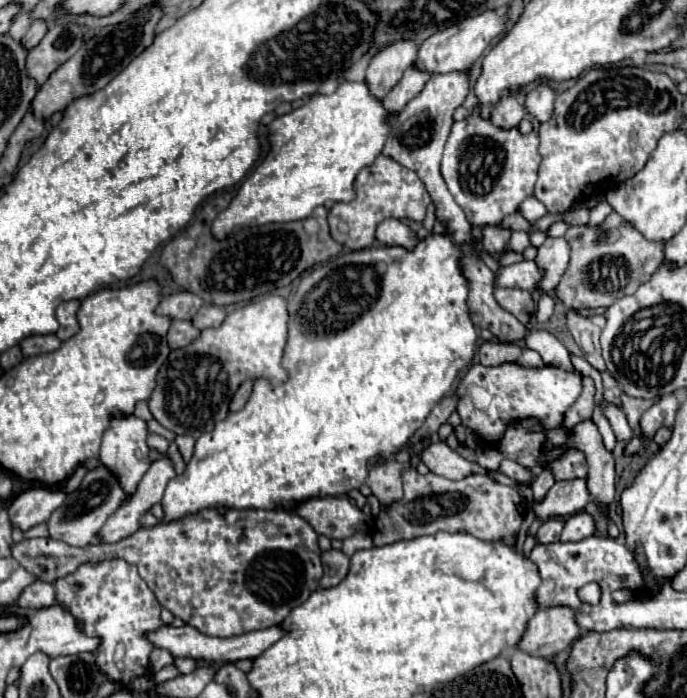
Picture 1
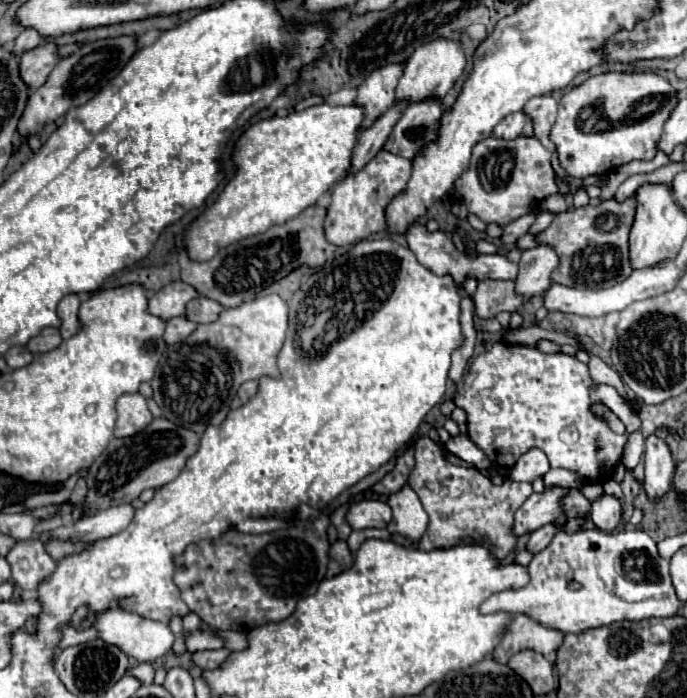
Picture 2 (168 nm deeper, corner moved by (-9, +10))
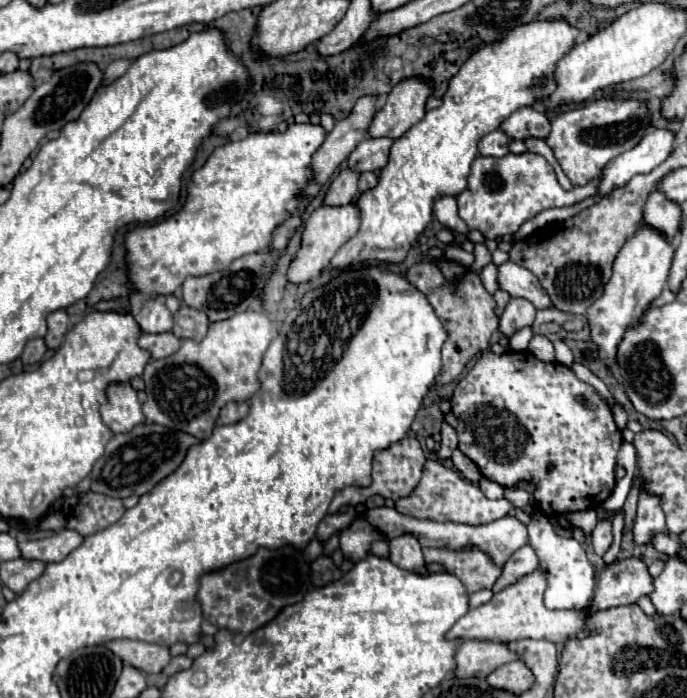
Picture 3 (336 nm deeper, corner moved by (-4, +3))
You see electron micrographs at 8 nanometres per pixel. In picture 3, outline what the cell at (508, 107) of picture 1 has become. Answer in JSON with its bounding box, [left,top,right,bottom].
[478,129,510,157]

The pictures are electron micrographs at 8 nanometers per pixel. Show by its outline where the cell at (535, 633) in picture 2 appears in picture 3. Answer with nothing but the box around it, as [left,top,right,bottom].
[456,639,520,677]

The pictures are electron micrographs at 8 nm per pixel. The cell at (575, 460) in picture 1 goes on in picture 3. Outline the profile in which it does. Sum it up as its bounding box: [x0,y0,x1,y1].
[452,351,622,517]

